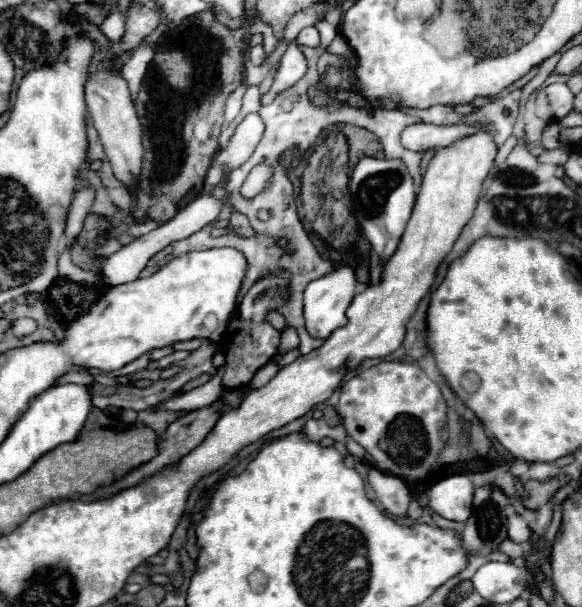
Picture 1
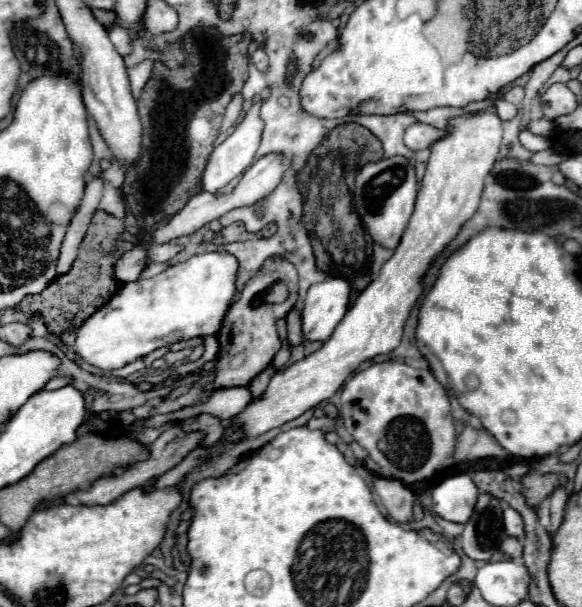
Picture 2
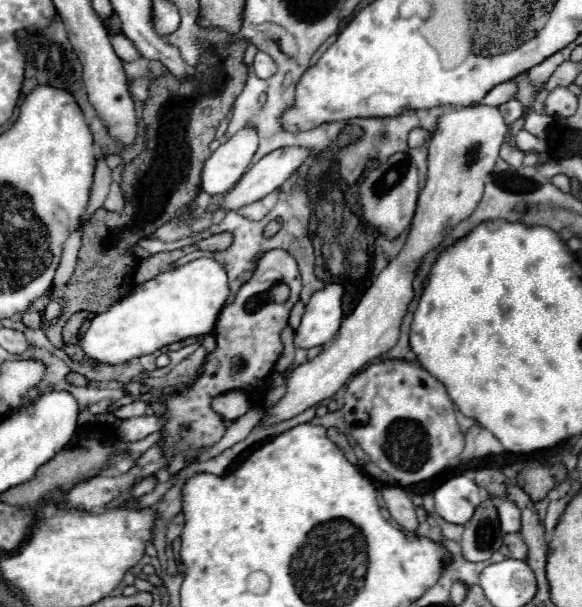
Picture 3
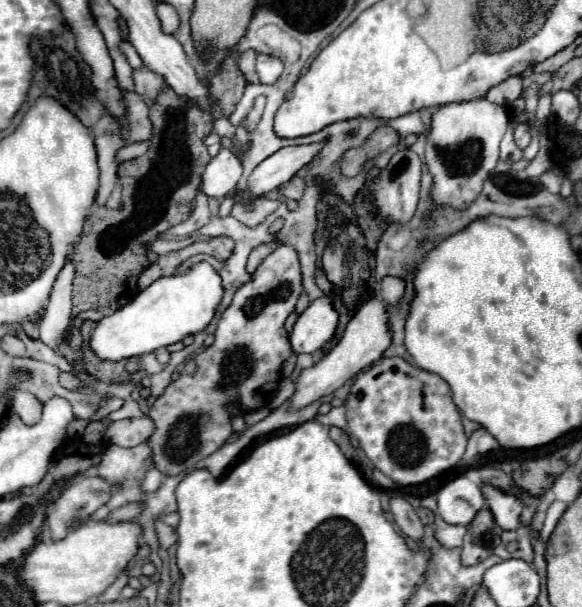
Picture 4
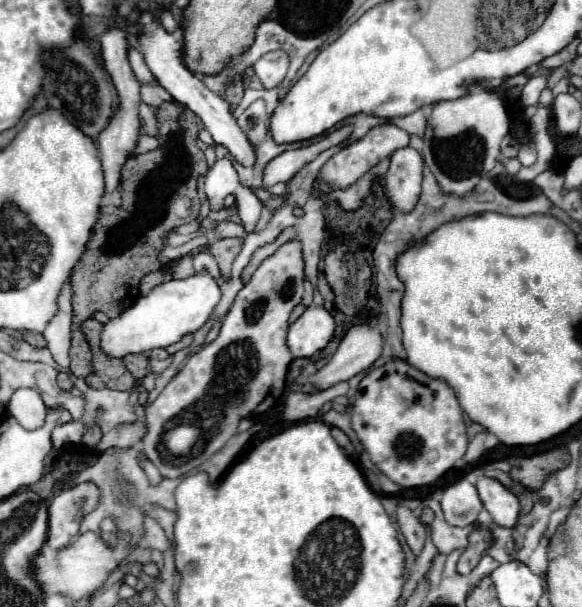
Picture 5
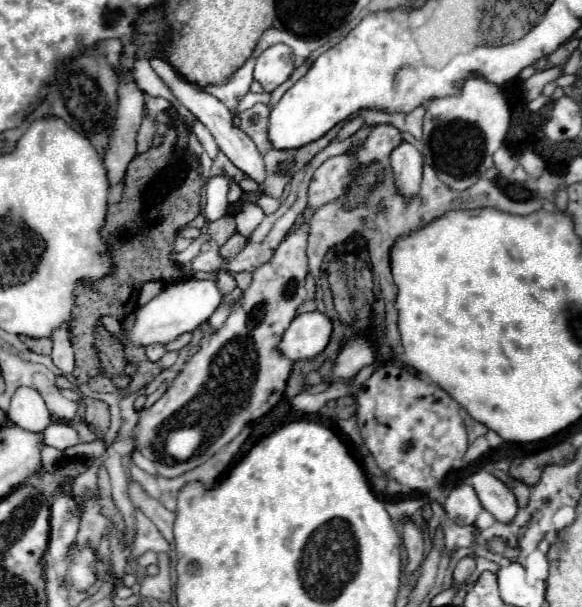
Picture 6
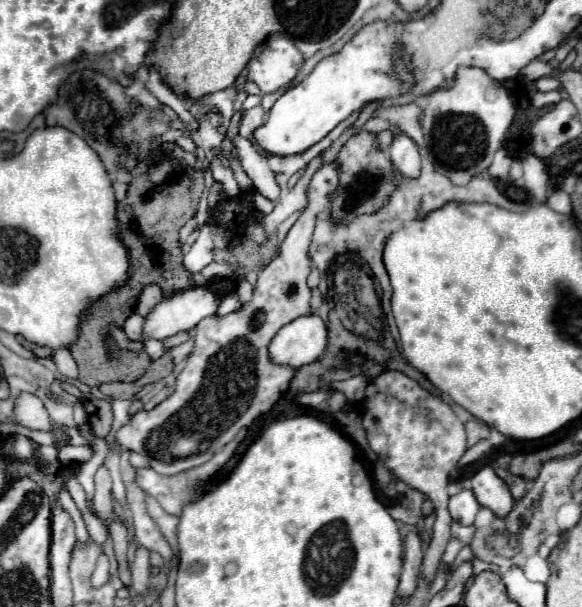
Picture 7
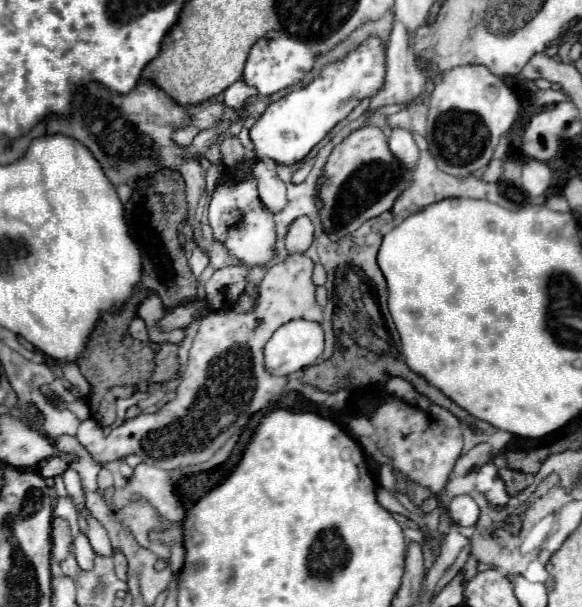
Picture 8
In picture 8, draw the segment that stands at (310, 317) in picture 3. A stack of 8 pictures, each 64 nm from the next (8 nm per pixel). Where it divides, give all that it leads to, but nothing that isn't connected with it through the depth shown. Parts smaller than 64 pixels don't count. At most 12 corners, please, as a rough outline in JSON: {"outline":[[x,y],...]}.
{"outline":[[292,320],[264,348],[270,374],[290,376],[324,350],[318,322]]}

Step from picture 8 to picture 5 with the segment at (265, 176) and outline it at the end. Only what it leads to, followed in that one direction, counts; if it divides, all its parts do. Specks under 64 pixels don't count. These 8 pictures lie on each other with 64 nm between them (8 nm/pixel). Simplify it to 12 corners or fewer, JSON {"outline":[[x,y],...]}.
{"outline":[[140,16],[140,52],[176,102],[238,164],[256,148],[228,102],[184,66],[182,42]]}

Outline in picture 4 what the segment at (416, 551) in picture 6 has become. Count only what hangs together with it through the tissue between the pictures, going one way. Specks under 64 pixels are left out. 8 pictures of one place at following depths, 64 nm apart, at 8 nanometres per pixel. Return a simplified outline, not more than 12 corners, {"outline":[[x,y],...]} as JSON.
{"outline":[[392,498],[390,510],[400,530],[422,542],[424,524],[404,498]]}

